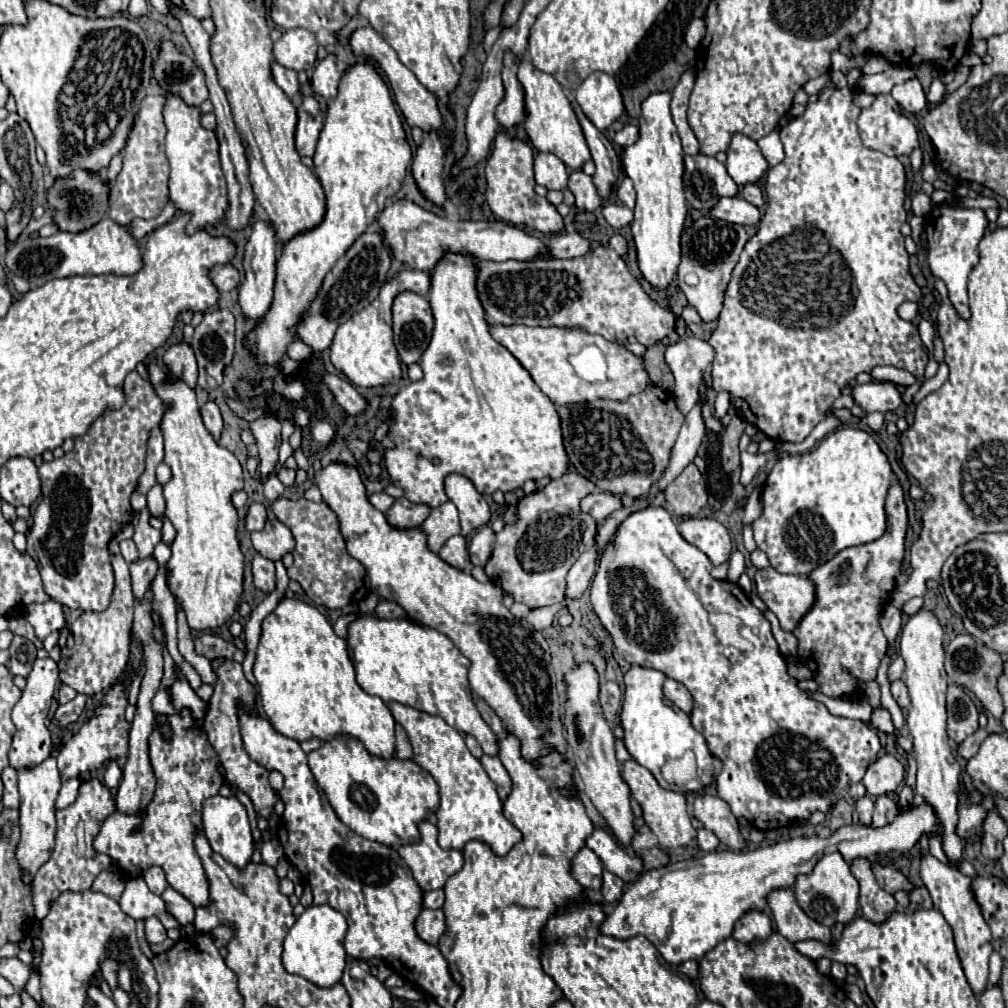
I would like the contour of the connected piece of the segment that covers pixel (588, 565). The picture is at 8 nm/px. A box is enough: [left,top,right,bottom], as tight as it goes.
[565,549,597,599]

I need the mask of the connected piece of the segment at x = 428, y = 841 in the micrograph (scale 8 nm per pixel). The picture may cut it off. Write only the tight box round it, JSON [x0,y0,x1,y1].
[397,821,463,891]

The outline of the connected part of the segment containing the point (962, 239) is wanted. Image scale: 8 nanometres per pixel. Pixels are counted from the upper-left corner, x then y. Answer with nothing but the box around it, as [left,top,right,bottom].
[927,205,989,319]

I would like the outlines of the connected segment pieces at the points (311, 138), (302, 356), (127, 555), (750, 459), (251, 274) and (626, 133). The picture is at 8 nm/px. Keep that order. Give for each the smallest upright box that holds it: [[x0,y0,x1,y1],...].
[[295,97,323,157],[287,339,311,361],[119,539,137,563],[739,434,777,486],[239,221,277,321],[615,125,639,145]]

